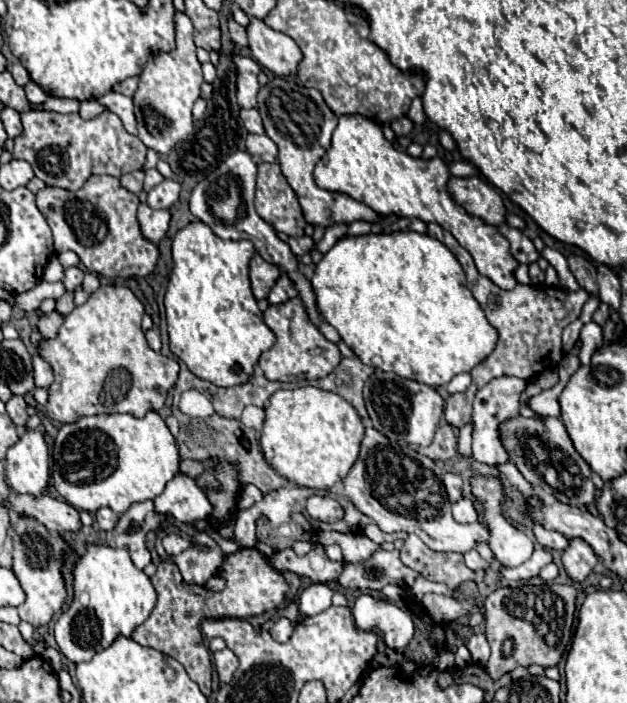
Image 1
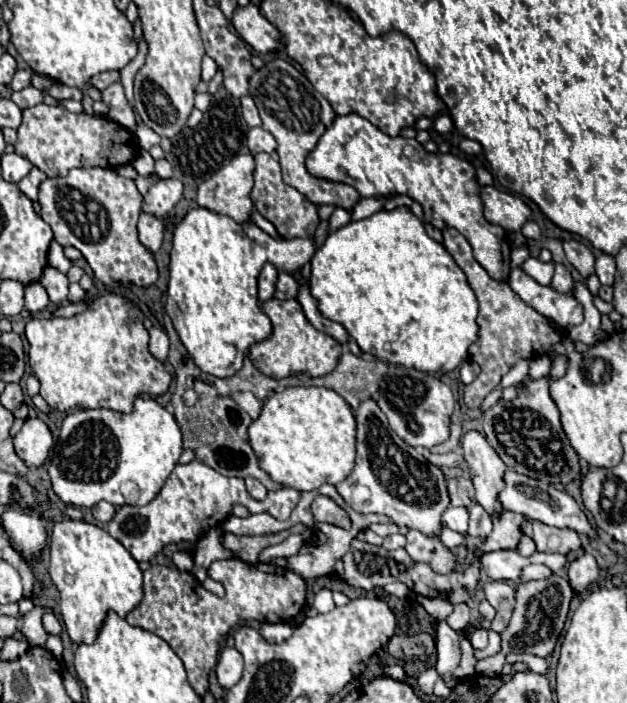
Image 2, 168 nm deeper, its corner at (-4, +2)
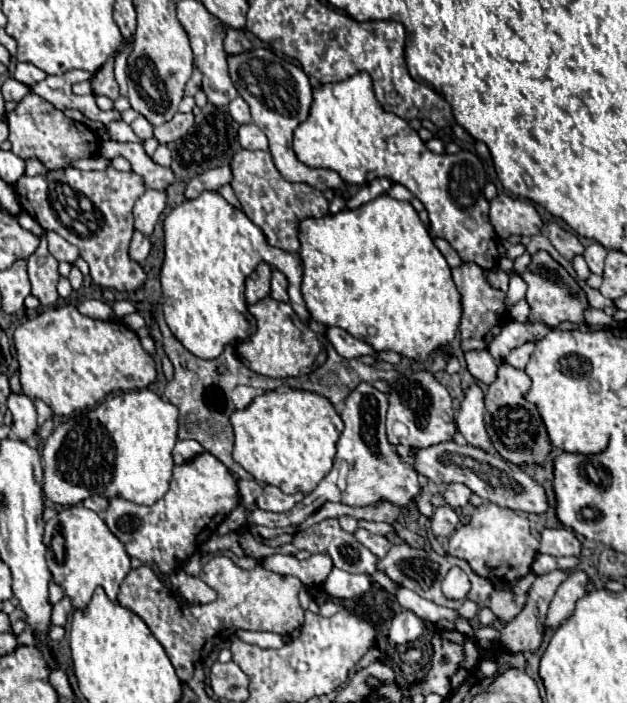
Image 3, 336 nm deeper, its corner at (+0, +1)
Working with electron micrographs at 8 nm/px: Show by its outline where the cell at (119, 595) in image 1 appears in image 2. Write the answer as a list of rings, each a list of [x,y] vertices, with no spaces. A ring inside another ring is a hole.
[[[60,520],[54,524],[50,536],[50,576],[60,590],[60,608],[64,626],[72,642],[76,644],[94,642],[94,636],[98,636],[98,628],[102,626],[106,612],[114,610],[118,616],[124,618],[142,600],[142,570],[138,568],[138,562],[116,538],[112,538],[106,530],[86,520]]]

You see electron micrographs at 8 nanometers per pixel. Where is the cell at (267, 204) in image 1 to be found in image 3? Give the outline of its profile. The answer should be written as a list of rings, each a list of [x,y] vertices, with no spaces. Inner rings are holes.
[[[242,149],[234,155],[230,165],[234,173],[232,189],[242,203],[242,211],[248,215],[248,219],[264,231],[270,245],[298,253],[298,221],[302,221],[302,217],[322,217],[322,213],[328,213],[328,201],[324,193],[304,183],[288,183],[278,173],[268,151]]]

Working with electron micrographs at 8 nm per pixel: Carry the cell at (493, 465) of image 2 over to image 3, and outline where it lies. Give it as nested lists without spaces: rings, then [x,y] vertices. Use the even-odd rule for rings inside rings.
[[[472,385],[466,391],[466,397],[458,411],[456,425],[458,425],[458,431],[462,433],[462,437],[470,445],[474,445],[478,449],[486,449],[486,451],[490,449],[488,433],[484,429],[484,395],[478,385]]]

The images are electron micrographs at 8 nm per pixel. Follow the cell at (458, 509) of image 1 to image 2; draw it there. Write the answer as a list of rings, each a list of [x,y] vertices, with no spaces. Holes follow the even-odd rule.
[[[446,508],[444,514],[442,514],[442,520],[454,532],[466,534],[466,530],[468,530],[468,512],[466,512],[466,508]]]

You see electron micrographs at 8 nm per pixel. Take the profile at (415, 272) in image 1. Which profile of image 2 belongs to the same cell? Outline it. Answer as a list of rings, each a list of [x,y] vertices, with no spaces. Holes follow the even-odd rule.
[[[400,206],[400,208],[394,208],[394,210],[380,210],[380,212],[372,214],[370,218],[348,222],[346,226],[338,228],[336,232],[330,232],[328,238],[324,240],[324,244],[312,256],[310,266],[312,266],[312,272],[310,272],[310,294],[318,302],[320,314],[330,318],[330,320],[334,320],[334,322],[338,322],[338,324],[342,324],[348,330],[348,334],[358,342],[362,352],[374,354],[380,360],[386,360],[390,364],[400,364],[400,366],[406,366],[406,368],[418,368],[418,370],[430,372],[430,374],[444,374],[444,372],[454,370],[466,358],[468,346],[478,338],[478,324],[476,324],[478,302],[476,302],[476,296],[474,296],[470,284],[466,282],[464,272],[454,264],[454,260],[446,252],[446,248],[426,234],[422,220],[418,220],[412,214],[412,210],[406,208],[406,206]]]

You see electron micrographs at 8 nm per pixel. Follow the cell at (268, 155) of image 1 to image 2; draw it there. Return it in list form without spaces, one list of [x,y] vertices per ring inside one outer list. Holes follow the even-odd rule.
[[[250,128],[250,132],[248,132],[248,148],[250,148],[252,154],[258,154],[258,152],[274,154],[276,152],[276,140],[264,128]]]

